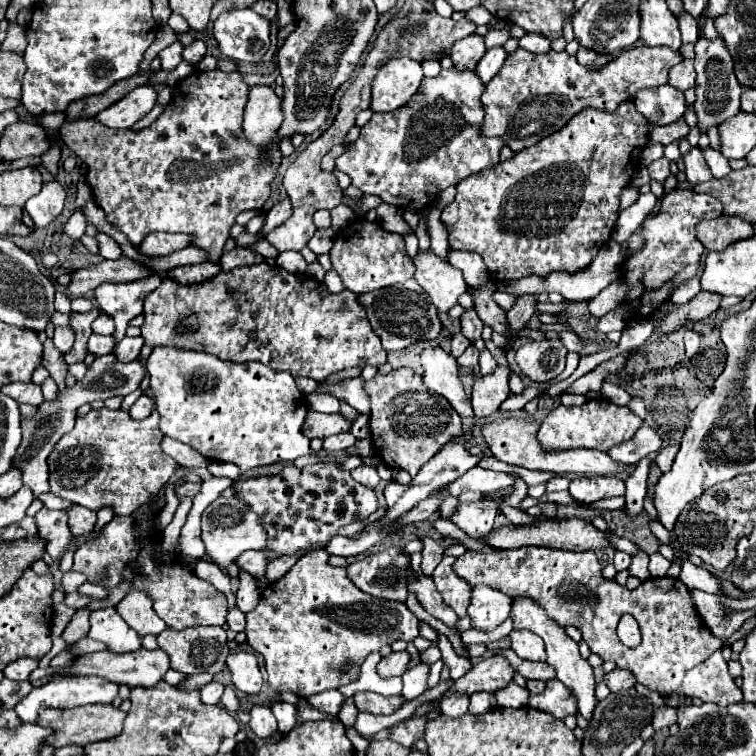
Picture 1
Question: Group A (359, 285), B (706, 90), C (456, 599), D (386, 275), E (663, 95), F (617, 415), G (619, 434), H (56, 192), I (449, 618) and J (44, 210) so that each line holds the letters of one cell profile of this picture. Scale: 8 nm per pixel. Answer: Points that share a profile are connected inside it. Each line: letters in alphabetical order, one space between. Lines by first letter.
A D
B
C
E
F G
H J
I

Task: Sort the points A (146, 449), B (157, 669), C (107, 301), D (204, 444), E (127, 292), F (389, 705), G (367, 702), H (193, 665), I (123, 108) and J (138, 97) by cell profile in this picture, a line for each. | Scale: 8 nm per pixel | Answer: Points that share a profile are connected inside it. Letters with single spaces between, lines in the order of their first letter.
A
B
C E
D
F G
H
I J

